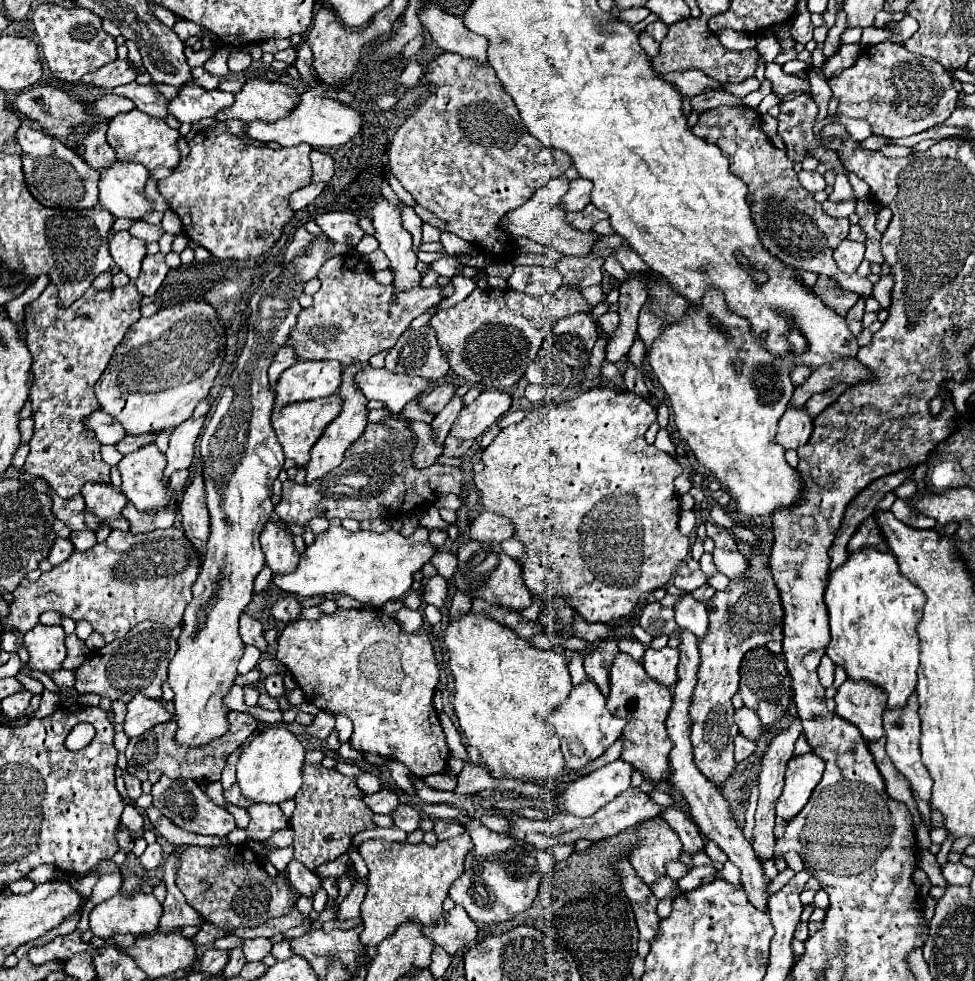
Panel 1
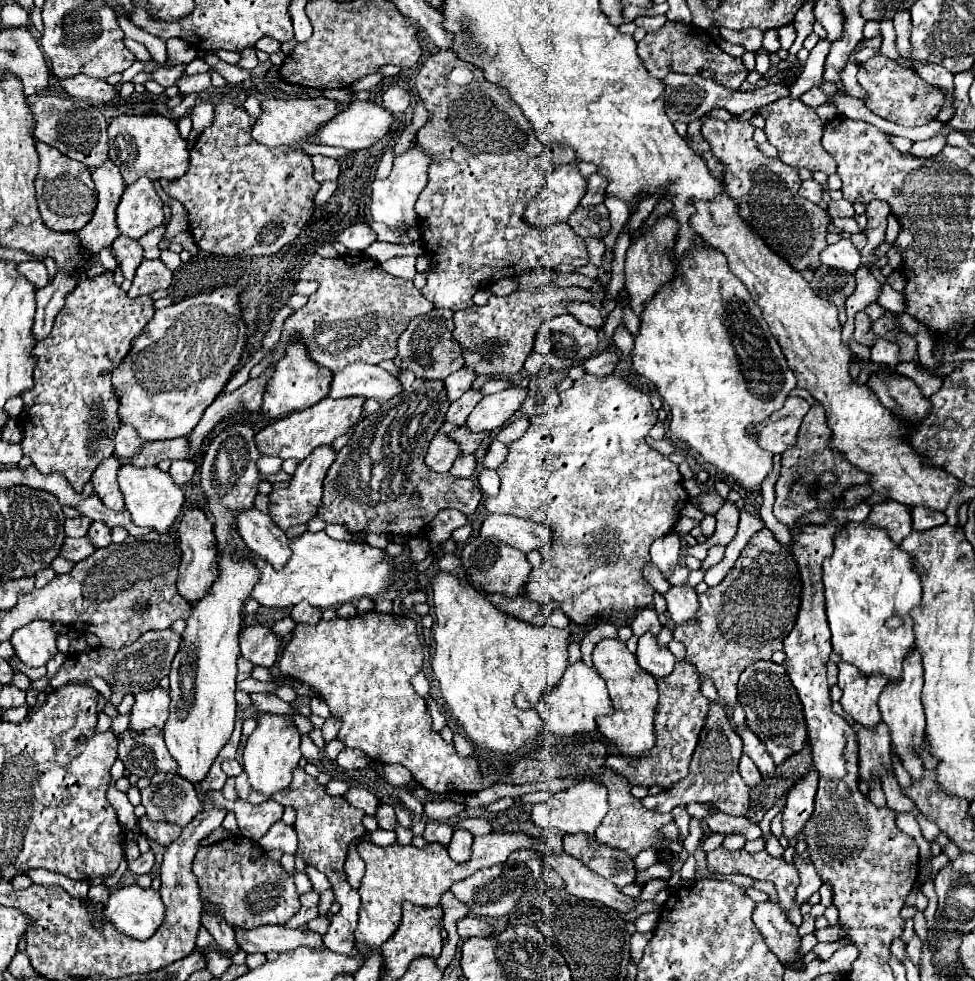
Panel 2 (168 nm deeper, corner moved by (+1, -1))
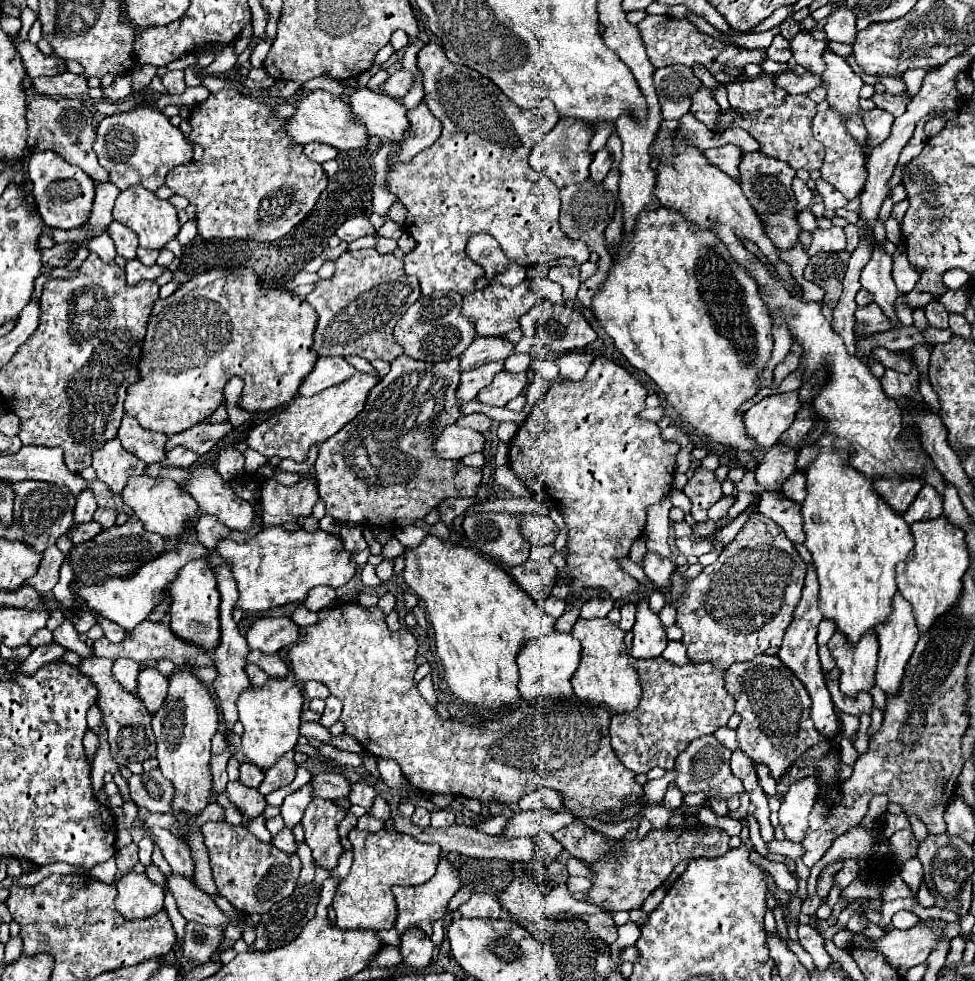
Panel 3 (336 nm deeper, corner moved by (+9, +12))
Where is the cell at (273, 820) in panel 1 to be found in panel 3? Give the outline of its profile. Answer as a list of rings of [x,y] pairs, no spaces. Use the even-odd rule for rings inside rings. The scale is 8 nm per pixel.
[[[230,781],[228,787],[228,797],[232,803],[236,803],[236,807],[246,815],[246,817],[258,817],[262,815],[264,807],[266,807],[266,799],[258,793],[258,789],[250,789],[246,785],[242,785],[240,781]]]

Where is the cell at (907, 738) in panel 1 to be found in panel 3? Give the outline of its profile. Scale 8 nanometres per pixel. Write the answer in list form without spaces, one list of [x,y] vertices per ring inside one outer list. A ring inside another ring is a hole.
[[[900,593],[894,595],[892,613],[886,617],[886,621],[876,625],[876,635],[878,635],[878,641],[880,641],[876,685],[886,695],[892,695],[898,689],[898,683],[902,681],[902,671],[906,667],[906,659],[910,659],[910,655],[914,651],[914,643],[918,641],[918,635],[920,635],[920,631],[916,627],[916,621],[914,621],[914,615],[912,615],[912,607],[910,607],[910,603]]]

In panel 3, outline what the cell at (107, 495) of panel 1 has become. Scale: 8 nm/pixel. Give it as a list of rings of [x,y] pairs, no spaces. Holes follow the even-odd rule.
[[[118,439],[108,441],[102,449],[94,451],[92,467],[98,473],[98,479],[104,481],[116,495],[122,493],[130,477],[138,477],[146,471],[146,463],[130,455]]]

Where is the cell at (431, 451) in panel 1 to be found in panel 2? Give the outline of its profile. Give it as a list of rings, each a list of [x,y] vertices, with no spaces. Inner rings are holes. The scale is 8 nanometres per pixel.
[[[438,432],[430,446],[428,446],[428,454],[424,458],[424,464],[434,470],[434,472],[448,472],[452,462],[460,456],[460,450],[458,450],[458,444],[448,440],[446,434]]]

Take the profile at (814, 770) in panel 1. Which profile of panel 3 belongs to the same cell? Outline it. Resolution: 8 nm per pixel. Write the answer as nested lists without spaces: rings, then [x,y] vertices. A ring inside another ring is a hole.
[[[814,777],[796,781],[790,785],[788,793],[782,797],[780,805],[780,825],[788,841],[800,843],[808,833],[808,815],[818,799],[818,783]]]

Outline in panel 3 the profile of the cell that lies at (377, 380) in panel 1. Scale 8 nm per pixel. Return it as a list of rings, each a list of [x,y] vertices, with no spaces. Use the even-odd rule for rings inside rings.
[[[320,357],[312,373],[308,373],[306,379],[300,383],[298,393],[304,397],[312,397],[332,385],[350,379],[350,375],[354,373],[356,369],[344,357]]]

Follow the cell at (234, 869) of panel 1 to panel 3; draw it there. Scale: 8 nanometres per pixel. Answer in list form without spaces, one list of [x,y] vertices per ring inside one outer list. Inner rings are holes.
[[[210,821],[202,825],[204,843],[210,853],[212,877],[218,893],[226,897],[238,911],[246,915],[266,913],[270,907],[292,895],[302,863],[296,853],[288,855],[272,843],[258,841],[246,827],[230,827],[226,821]]]

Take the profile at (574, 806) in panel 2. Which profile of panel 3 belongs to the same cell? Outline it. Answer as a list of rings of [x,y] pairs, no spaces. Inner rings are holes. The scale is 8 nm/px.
[[[546,787],[524,795],[518,801],[518,805],[520,805],[522,811],[538,811],[538,809],[554,809],[554,811],[558,811],[558,809],[564,807],[562,797],[558,795],[558,791],[546,789]]]

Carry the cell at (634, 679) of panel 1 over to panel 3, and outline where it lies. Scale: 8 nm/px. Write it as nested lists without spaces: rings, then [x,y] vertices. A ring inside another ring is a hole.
[[[604,617],[604,619],[578,619],[572,627],[572,635],[580,639],[582,645],[580,665],[570,679],[574,693],[582,701],[602,705],[612,713],[634,709],[638,705],[642,687],[636,679],[638,673],[634,671],[634,667],[630,667],[630,657],[624,647],[624,631],[608,617]]]

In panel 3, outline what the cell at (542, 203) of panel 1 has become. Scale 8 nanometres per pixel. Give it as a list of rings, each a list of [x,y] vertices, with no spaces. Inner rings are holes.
[[[560,117],[556,127],[534,147],[530,155],[530,163],[538,173],[544,173],[558,189],[574,183],[582,183],[588,179],[588,167],[592,163],[592,153],[590,153],[590,139],[594,131],[590,125],[582,123],[580,119],[568,119]]]

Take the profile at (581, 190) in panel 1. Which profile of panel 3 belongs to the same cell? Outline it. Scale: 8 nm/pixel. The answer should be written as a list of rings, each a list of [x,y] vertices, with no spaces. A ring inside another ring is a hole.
[[[600,149],[598,153],[594,153],[594,161],[590,165],[590,179],[594,179],[596,183],[602,183],[604,177],[608,175],[612,167],[612,155],[608,149]]]

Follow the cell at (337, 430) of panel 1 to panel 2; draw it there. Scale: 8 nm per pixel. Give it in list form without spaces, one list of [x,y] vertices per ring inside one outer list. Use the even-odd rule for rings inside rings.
[[[324,444],[314,448],[314,452],[302,460],[294,472],[294,478],[290,482],[288,488],[274,488],[270,494],[270,518],[274,520],[274,524],[278,524],[280,528],[288,530],[290,526],[298,526],[298,524],[306,524],[310,518],[316,516],[316,510],[320,508],[320,496],[322,496],[322,480],[328,472],[328,468],[332,466],[332,462],[336,460],[338,452],[332,448],[332,444]]]

